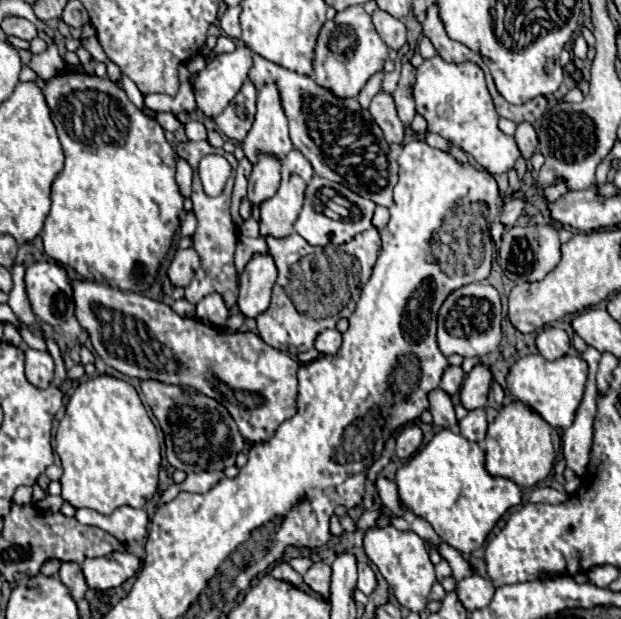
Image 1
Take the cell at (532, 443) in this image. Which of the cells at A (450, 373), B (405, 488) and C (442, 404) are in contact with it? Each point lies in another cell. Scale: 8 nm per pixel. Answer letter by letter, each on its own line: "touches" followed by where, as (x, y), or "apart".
A: apart
B: touches (497, 476)
C: apart

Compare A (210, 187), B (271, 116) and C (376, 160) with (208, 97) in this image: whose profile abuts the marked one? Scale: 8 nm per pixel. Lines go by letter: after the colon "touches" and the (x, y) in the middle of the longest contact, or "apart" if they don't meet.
A: apart
B: apart
C: touches (252, 65)

